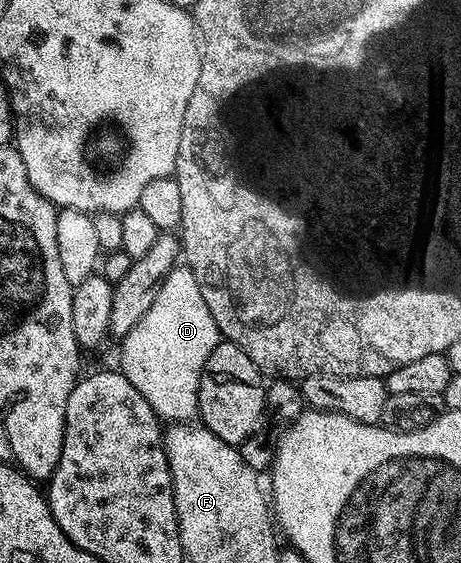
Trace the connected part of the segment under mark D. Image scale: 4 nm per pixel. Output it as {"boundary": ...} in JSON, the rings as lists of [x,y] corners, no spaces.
{"boundary":[[[176,267],[162,280],[152,307],[140,319],[136,335],[121,338],[122,365],[120,372],[126,376],[128,383],[148,399],[154,412],[166,423],[190,423],[198,417],[198,388],[200,375],[208,355],[217,347],[220,334],[216,327],[216,319],[212,319],[212,311],[208,311],[208,303],[204,303],[204,295],[200,295],[200,283],[196,283],[196,275],[192,275],[189,267]]]}

